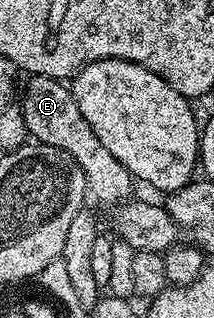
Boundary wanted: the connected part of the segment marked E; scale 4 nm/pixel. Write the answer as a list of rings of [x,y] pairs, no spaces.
[[[34,74],[28,81],[19,105],[25,127],[29,129],[29,138],[34,143],[59,148],[70,154],[85,173],[88,193],[92,197],[94,194],[103,205],[113,208],[126,201],[132,195],[129,193],[135,187],[135,179],[127,167],[119,164],[119,160],[115,160],[115,156],[111,156],[111,152],[99,144],[99,136],[91,132],[91,124],[83,120],[83,112],[79,112],[79,106],[75,104],[72,89],[62,79],[42,74]]]

